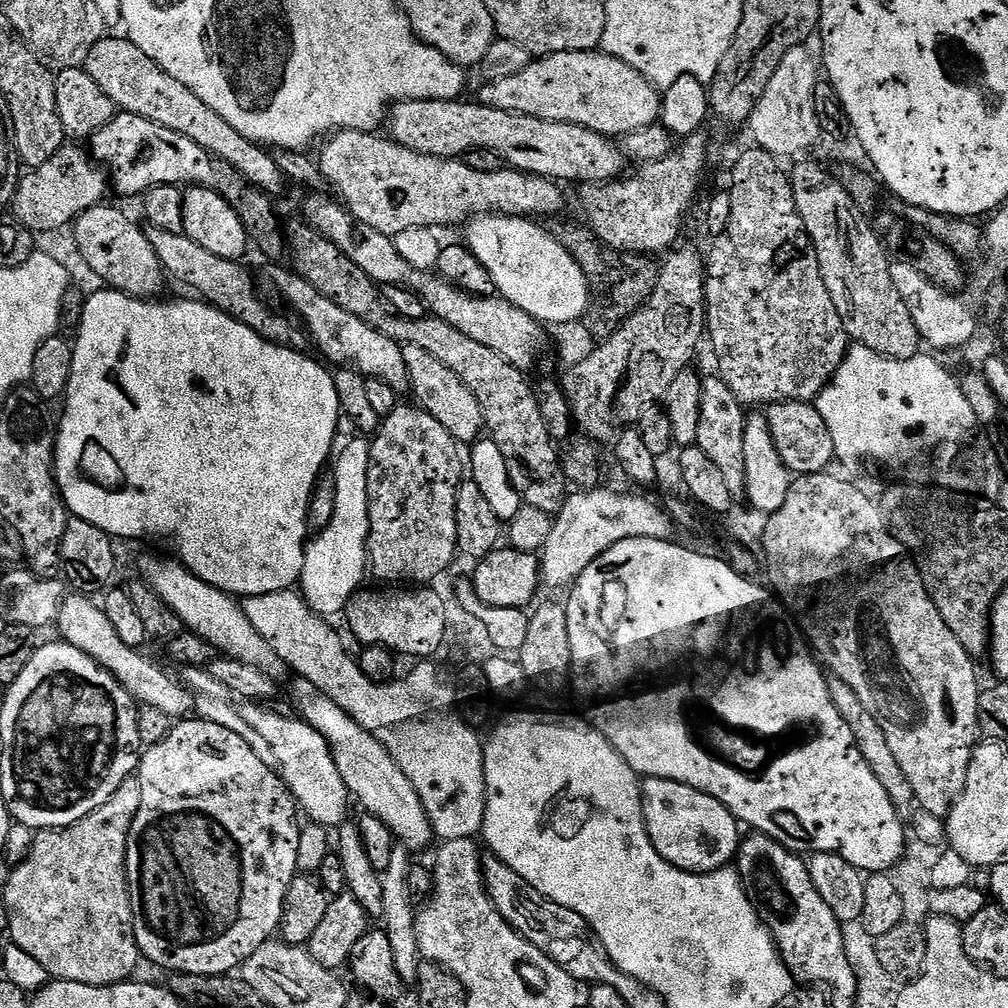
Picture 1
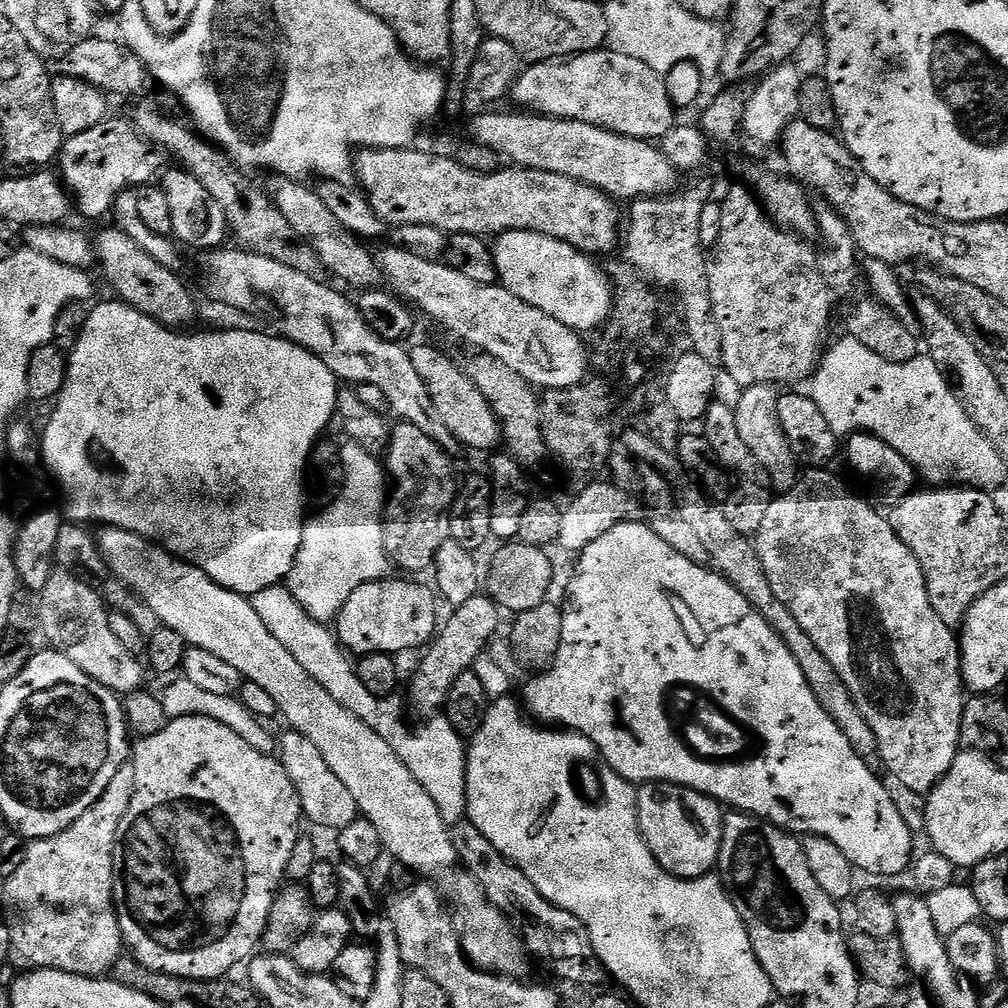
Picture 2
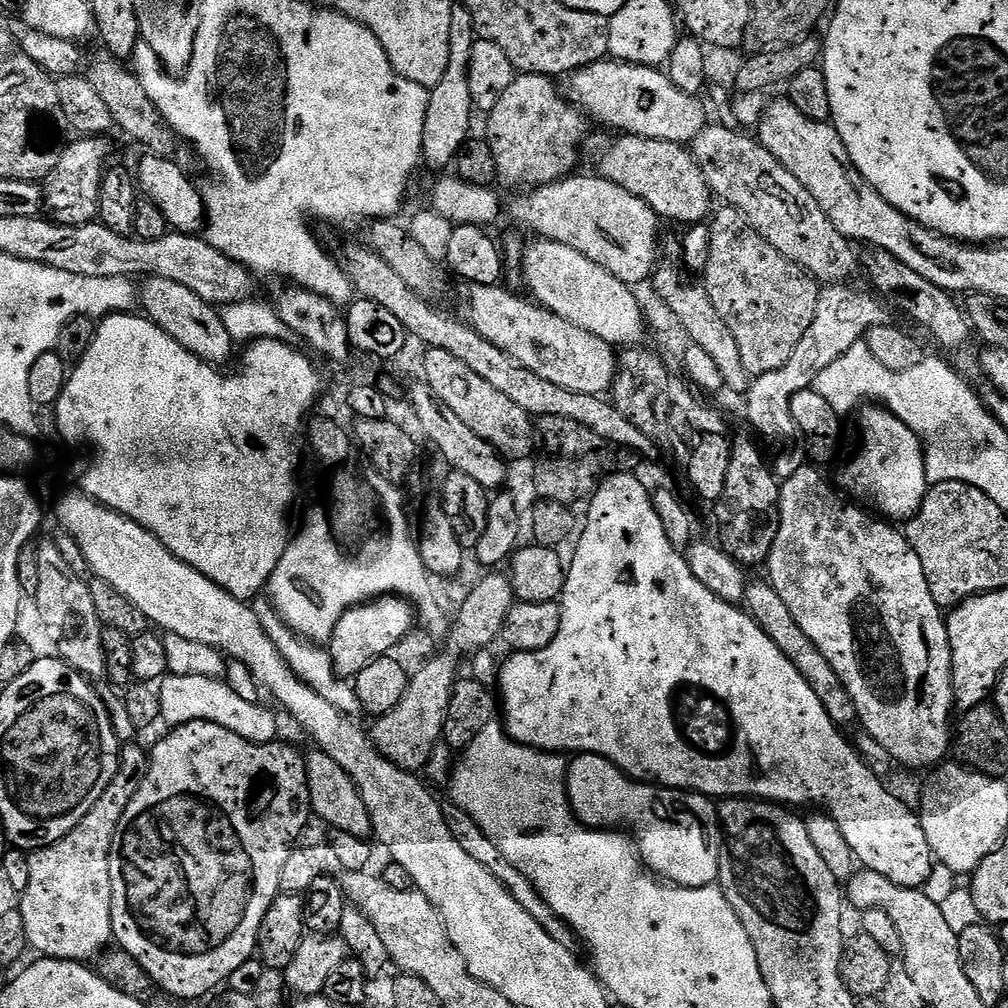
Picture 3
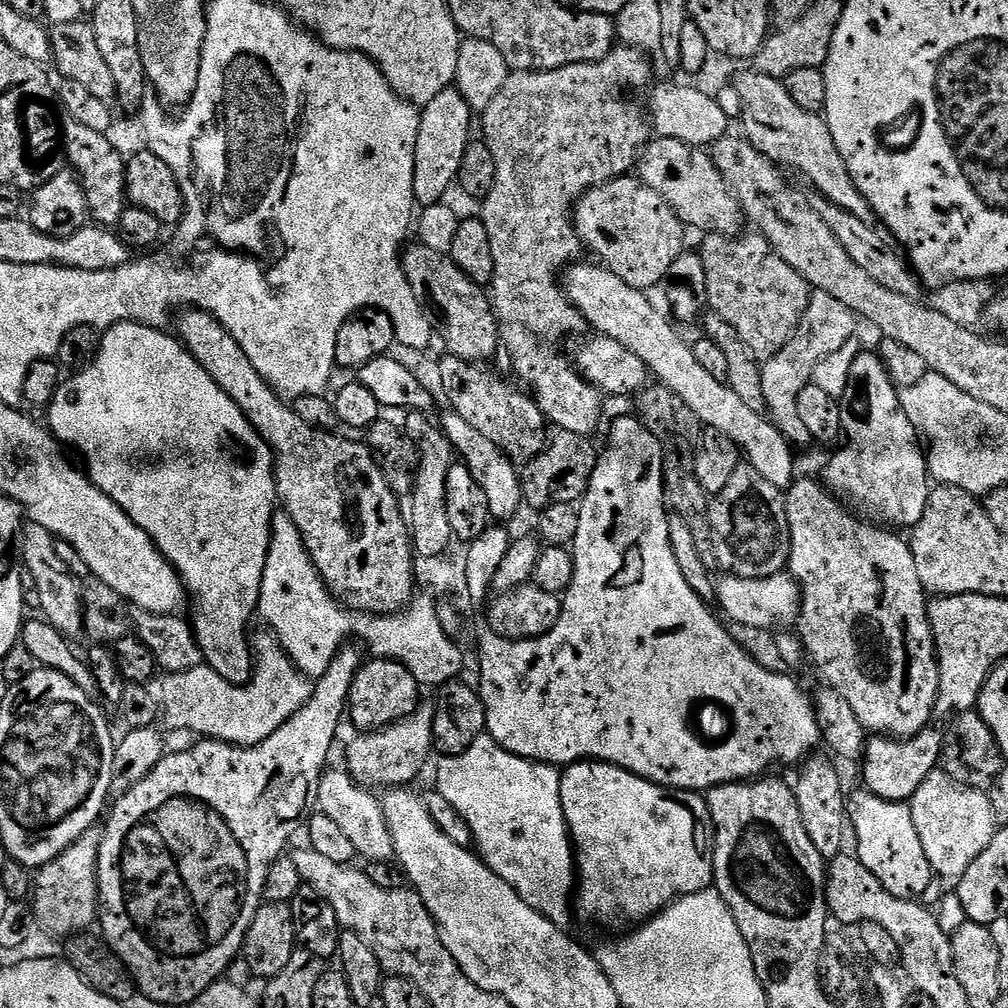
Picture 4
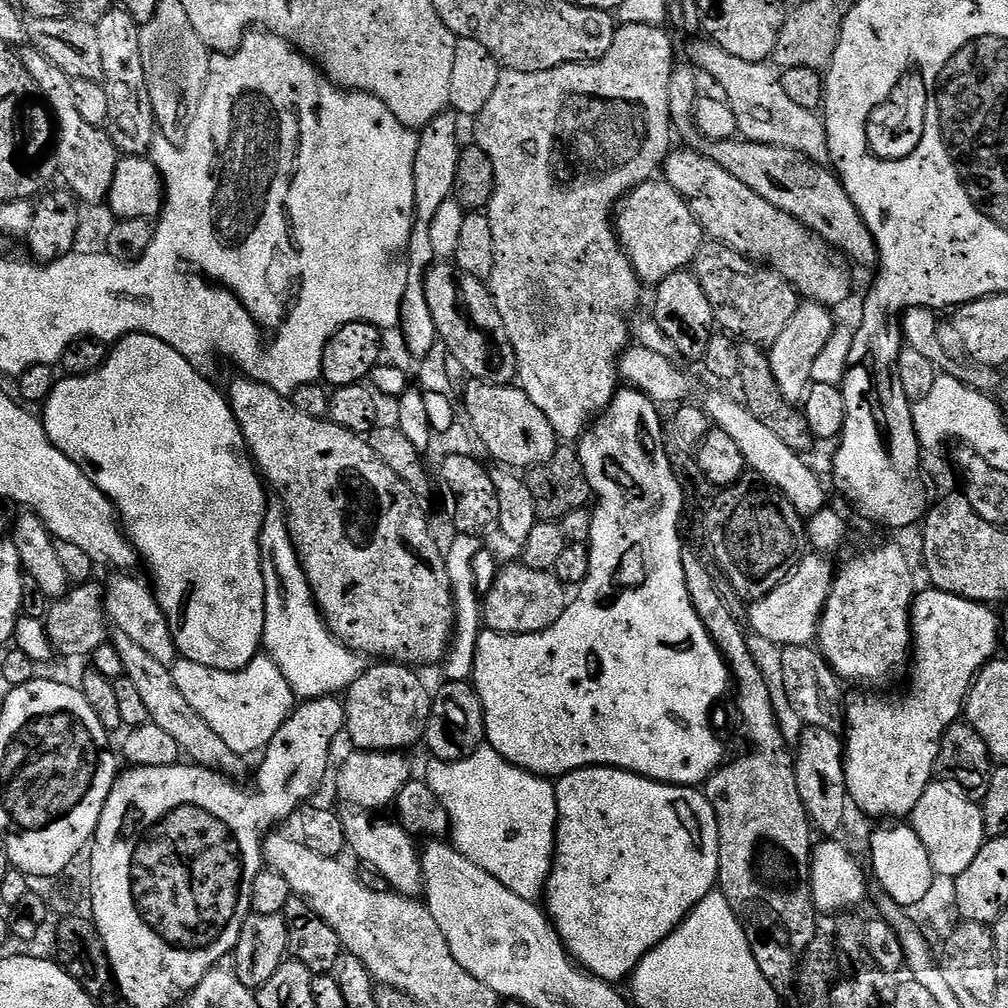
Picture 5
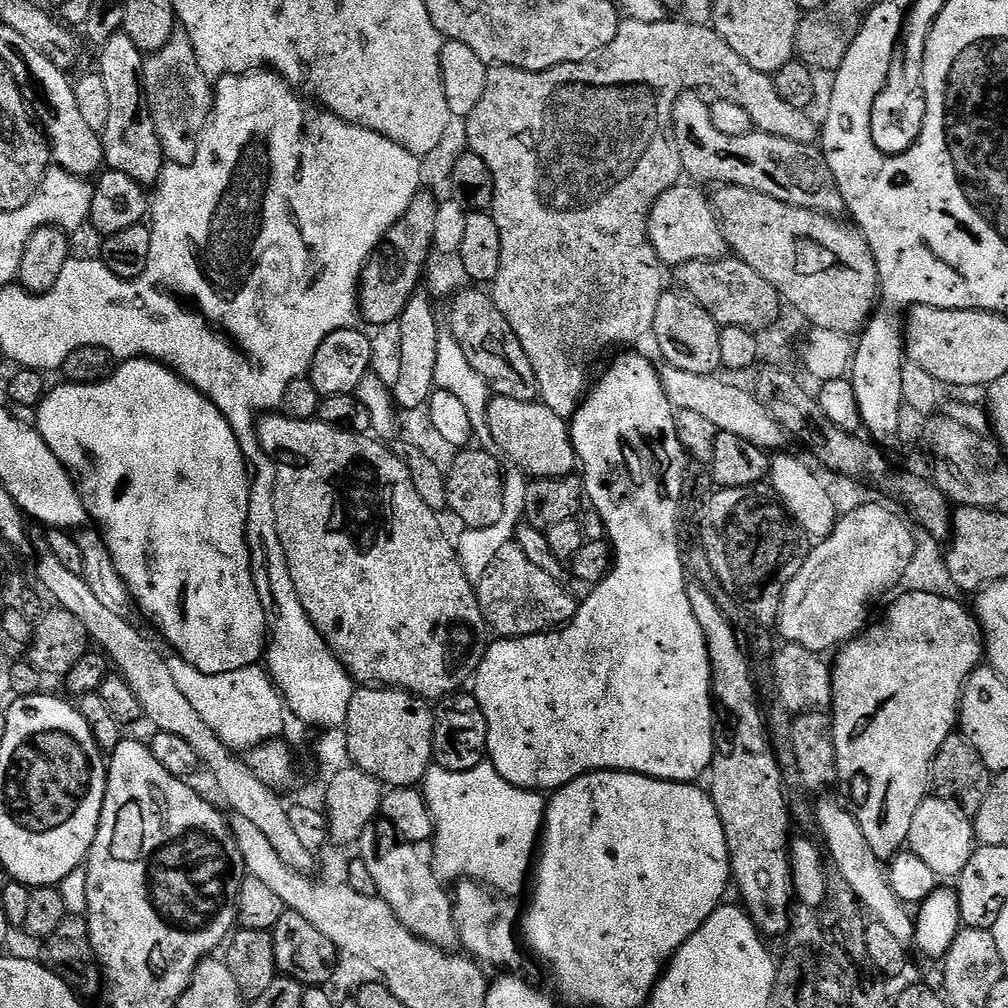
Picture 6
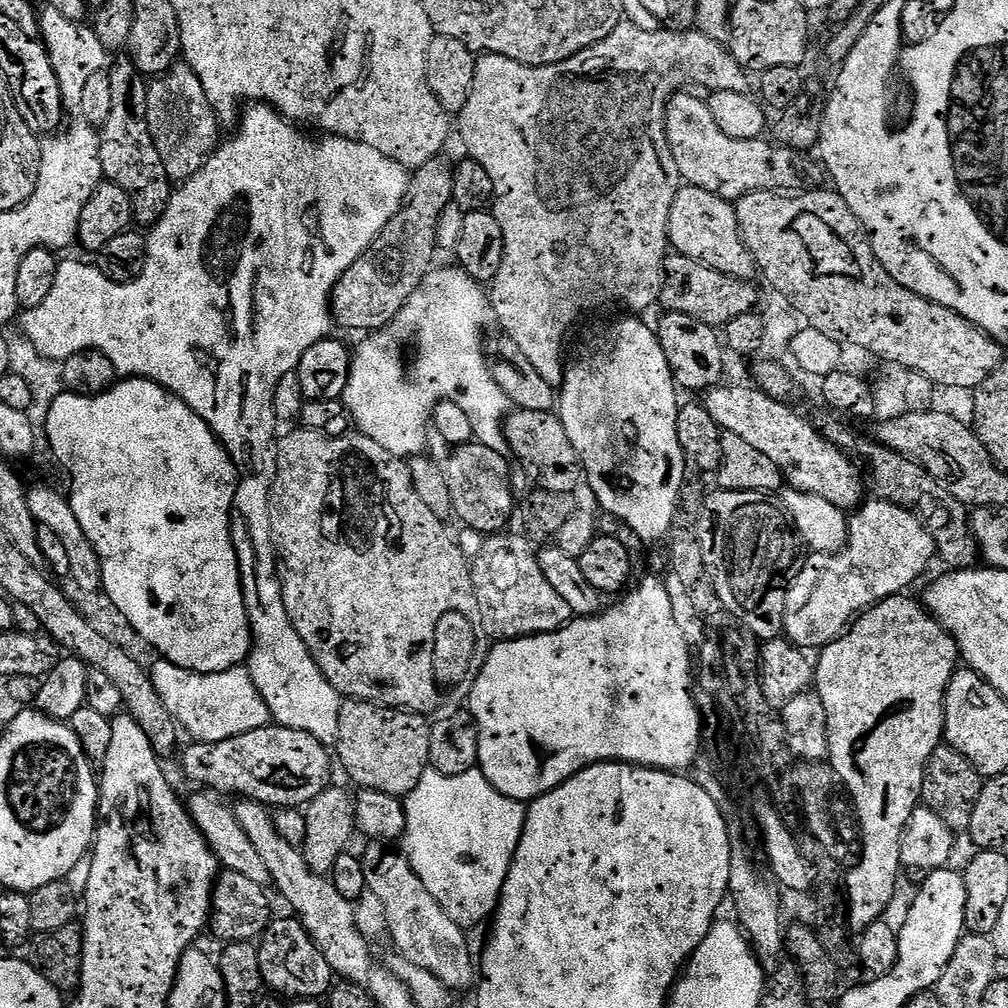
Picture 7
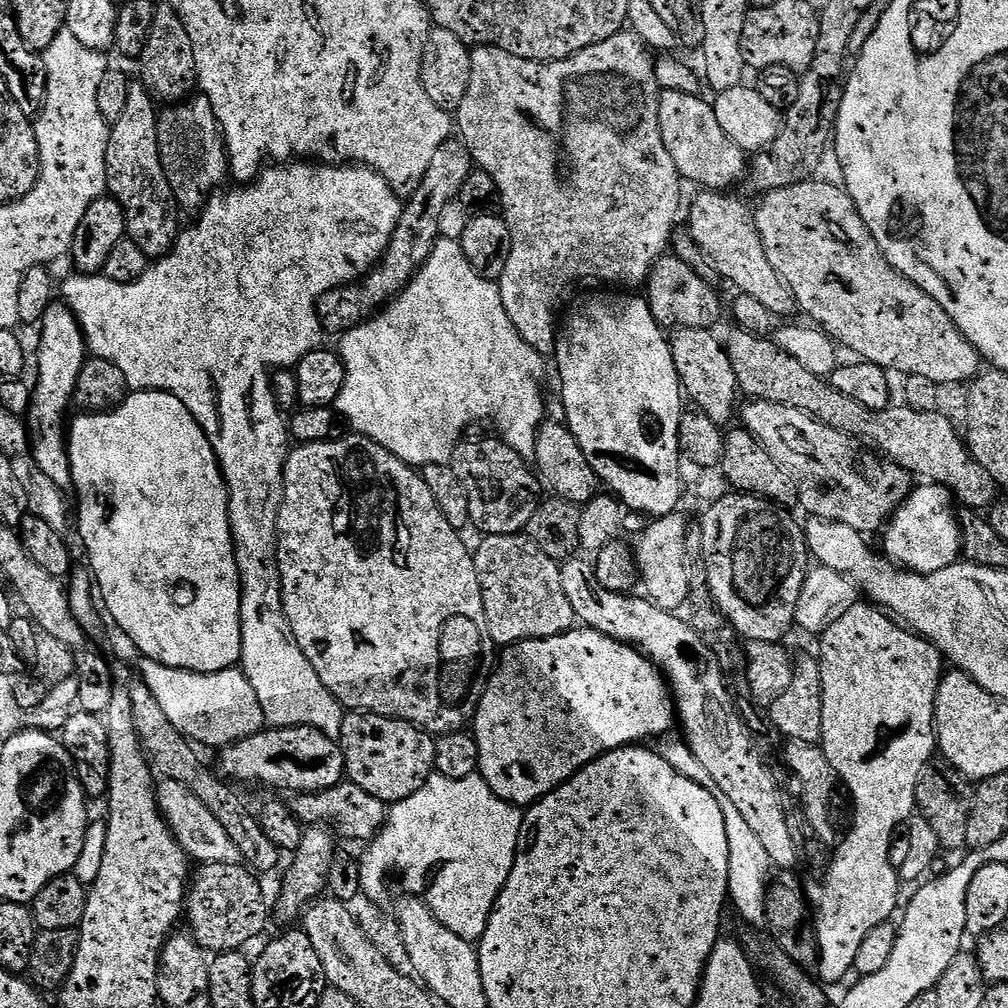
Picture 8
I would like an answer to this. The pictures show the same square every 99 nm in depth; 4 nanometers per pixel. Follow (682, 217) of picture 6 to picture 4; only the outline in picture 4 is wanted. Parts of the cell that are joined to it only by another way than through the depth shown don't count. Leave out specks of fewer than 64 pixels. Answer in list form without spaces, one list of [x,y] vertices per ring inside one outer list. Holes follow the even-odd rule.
[[[635,175],[620,176],[605,184],[598,184],[591,188],[585,196],[578,201],[574,209],[574,223],[576,232],[580,236],[580,243],[597,256],[599,263],[613,272],[626,286],[634,286],[641,290],[649,290],[655,284],[665,283],[668,271],[675,260],[686,251],[684,245],[685,224],[677,218],[674,210],[650,186],[646,186],[643,180]]]

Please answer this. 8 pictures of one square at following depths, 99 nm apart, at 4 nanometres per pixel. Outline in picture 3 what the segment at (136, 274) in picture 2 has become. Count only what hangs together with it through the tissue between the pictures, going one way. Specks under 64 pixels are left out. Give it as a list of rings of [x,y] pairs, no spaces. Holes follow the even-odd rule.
[[[150,276],[139,285],[138,304],[143,315],[154,321],[163,332],[170,334],[170,338],[174,338],[178,346],[182,346],[199,360],[213,366],[224,366],[231,358],[234,341],[227,319],[216,313],[219,312],[217,305],[208,304],[202,298],[198,298],[194,290],[186,290],[186,286],[170,282],[170,278]]]

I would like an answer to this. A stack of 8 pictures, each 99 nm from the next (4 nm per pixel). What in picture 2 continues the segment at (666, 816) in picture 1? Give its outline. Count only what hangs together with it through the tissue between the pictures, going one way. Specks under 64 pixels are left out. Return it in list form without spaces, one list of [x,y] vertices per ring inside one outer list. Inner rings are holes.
[[[653,782],[639,789],[638,807],[644,840],[656,861],[671,876],[697,880],[717,867],[724,841],[725,813],[712,797],[680,784]]]

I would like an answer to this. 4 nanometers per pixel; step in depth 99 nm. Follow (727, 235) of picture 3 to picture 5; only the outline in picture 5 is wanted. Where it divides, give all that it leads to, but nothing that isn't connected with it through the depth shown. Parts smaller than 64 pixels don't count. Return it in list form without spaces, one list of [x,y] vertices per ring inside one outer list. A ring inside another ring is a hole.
[[[705,242],[692,260],[690,271],[696,276],[713,308],[715,323],[741,341],[770,346],[786,330],[801,297],[794,286],[771,268],[757,266],[741,252],[724,244]]]

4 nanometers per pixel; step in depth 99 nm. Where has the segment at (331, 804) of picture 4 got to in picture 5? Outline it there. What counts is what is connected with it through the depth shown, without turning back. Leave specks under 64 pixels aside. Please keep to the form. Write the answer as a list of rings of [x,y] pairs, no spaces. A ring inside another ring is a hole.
[[[344,810],[340,812],[340,821],[346,830],[346,842],[350,852],[353,852],[361,860],[365,869],[372,869],[378,873],[388,883],[389,889],[393,892],[399,892],[401,896],[419,897],[424,890],[424,875],[420,865],[421,853],[416,852],[417,841],[410,833],[395,819],[387,820],[384,814],[373,814],[368,810]]]

